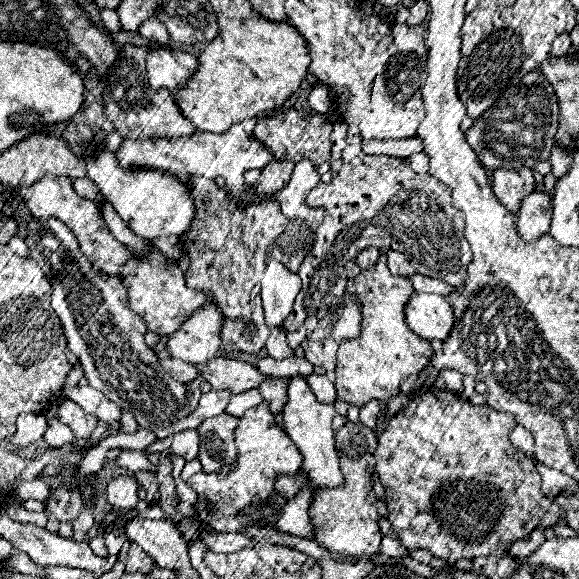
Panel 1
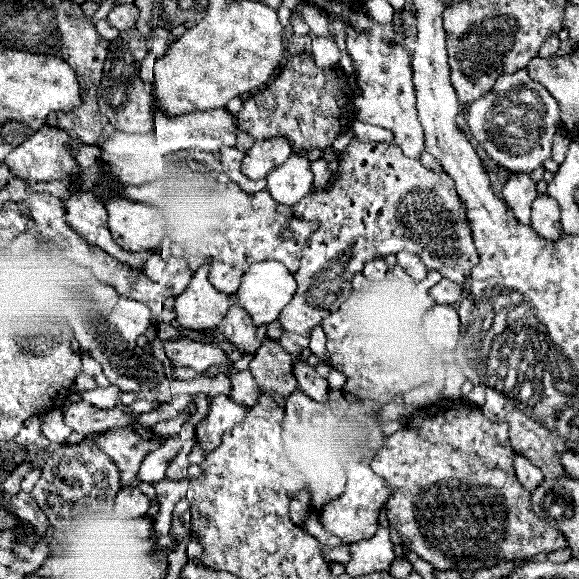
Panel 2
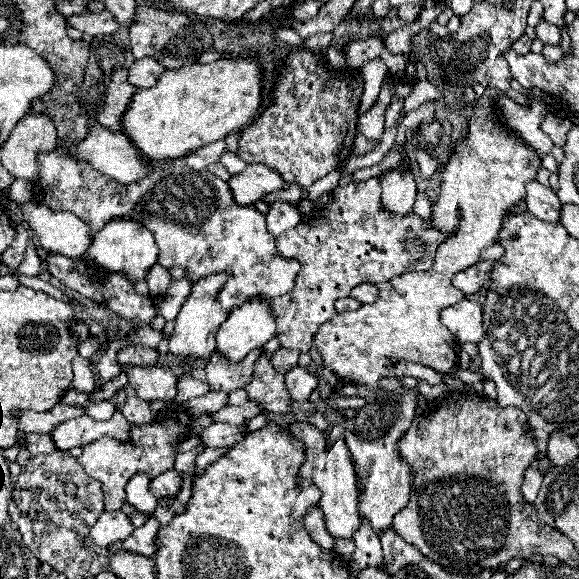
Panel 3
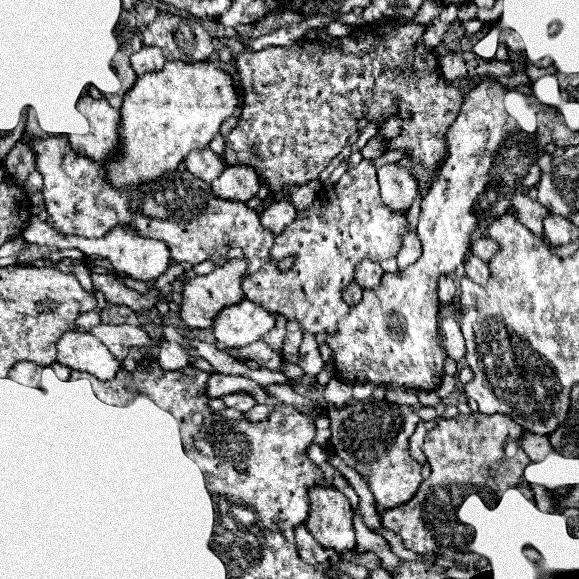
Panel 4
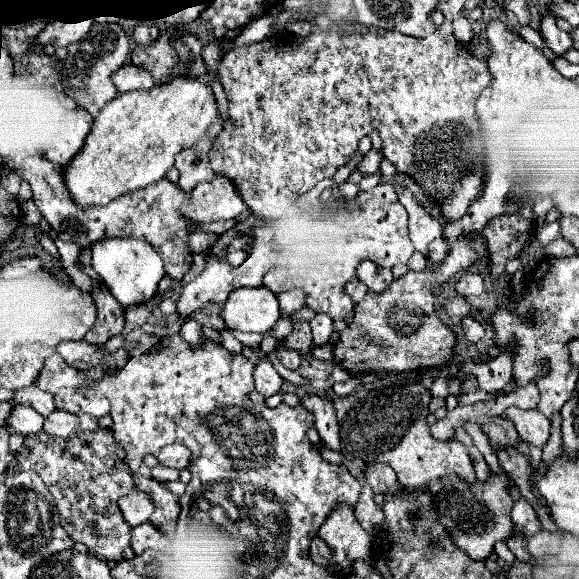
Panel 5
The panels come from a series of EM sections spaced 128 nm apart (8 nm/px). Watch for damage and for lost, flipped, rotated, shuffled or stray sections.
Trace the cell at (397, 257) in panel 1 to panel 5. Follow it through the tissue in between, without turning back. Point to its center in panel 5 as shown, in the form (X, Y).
(438, 249)

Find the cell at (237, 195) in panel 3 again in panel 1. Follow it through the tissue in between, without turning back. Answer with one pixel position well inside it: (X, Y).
(275, 176)

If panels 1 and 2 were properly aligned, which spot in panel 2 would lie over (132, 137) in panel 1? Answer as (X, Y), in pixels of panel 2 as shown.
(127, 139)

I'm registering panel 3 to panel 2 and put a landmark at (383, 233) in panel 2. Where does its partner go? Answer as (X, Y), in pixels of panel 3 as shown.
(371, 260)

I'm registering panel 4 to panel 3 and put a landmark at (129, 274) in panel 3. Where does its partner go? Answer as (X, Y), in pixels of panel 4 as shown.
(134, 261)

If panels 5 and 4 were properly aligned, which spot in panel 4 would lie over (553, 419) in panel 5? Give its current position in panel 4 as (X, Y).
(540, 429)

